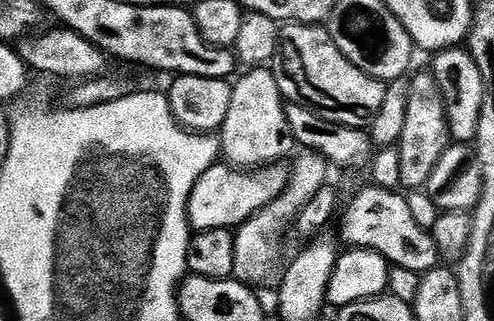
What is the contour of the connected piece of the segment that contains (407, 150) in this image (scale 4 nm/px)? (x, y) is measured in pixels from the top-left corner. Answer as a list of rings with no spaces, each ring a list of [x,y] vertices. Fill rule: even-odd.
[[[425,71],[409,81],[407,120],[403,126],[403,135],[396,146],[399,151],[399,175],[402,186],[409,191],[424,190],[431,179],[431,171],[435,171],[435,163],[443,159],[450,144],[443,95],[439,91],[437,80],[434,79],[432,72]]]

